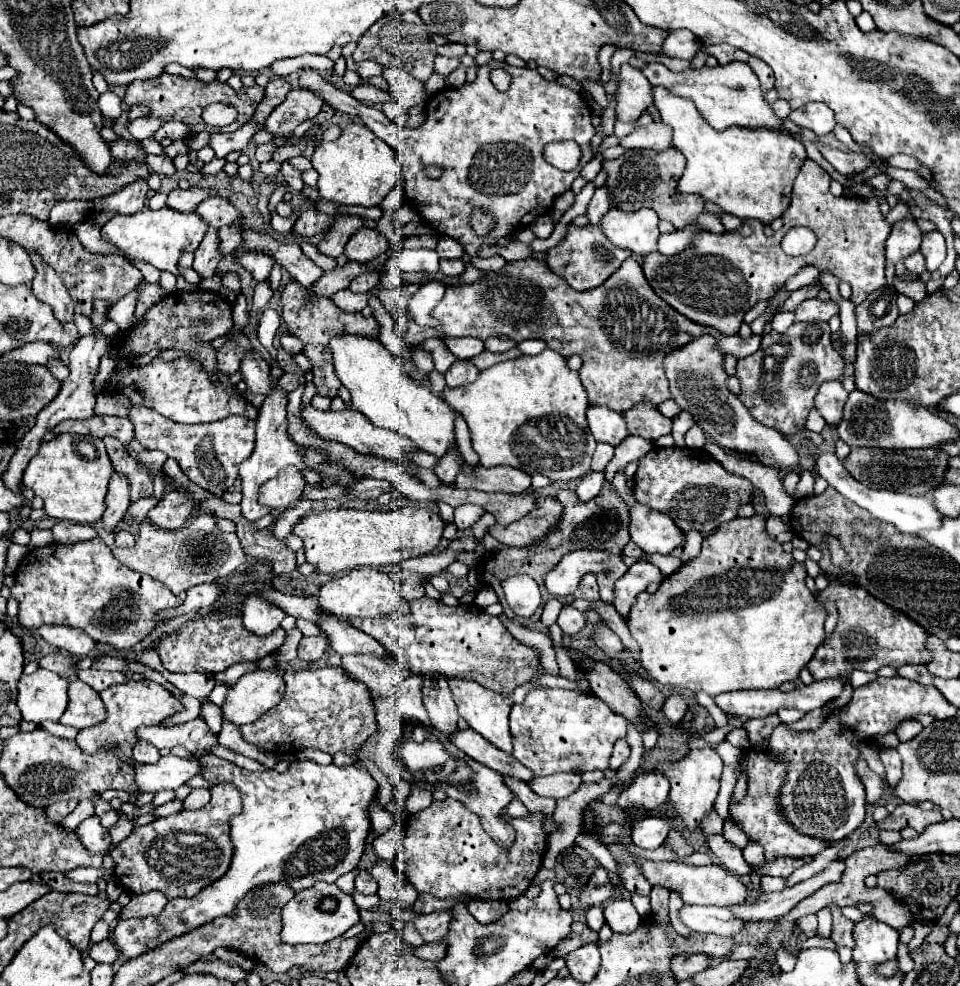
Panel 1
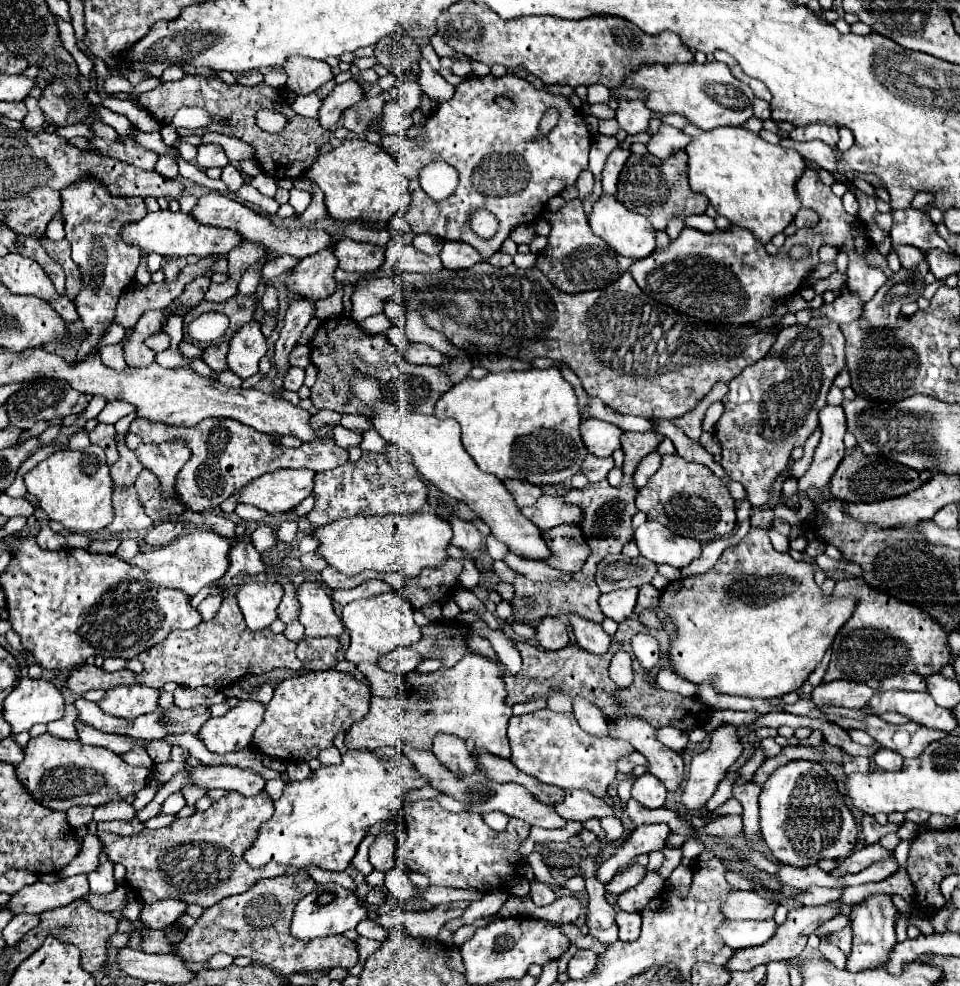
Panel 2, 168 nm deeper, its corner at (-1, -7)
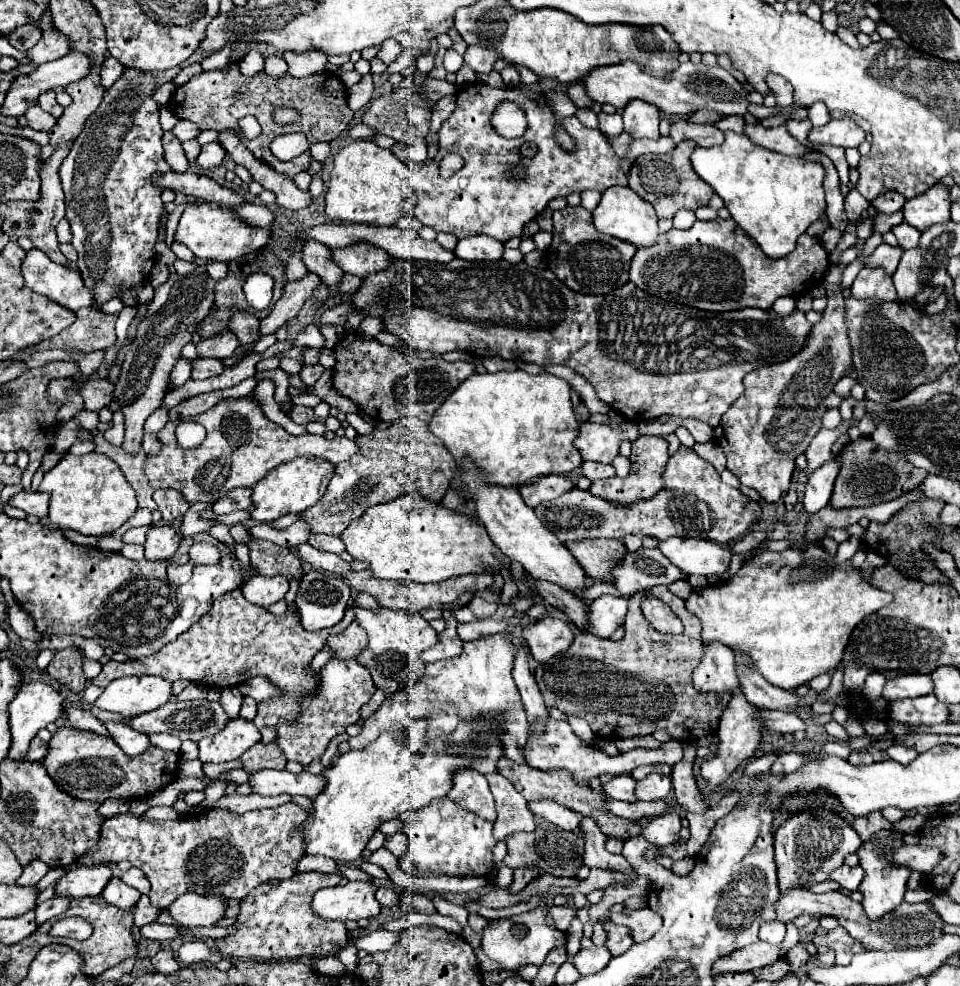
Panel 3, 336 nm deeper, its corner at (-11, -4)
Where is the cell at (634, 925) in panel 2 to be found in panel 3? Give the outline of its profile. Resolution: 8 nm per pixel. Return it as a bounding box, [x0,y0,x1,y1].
[610,908,662,942]

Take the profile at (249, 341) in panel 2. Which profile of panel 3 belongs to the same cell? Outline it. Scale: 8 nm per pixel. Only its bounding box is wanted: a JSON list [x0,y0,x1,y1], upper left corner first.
[228,310,260,346]

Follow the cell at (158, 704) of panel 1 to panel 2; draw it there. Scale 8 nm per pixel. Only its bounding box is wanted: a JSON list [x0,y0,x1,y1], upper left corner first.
[98,685,158,719]

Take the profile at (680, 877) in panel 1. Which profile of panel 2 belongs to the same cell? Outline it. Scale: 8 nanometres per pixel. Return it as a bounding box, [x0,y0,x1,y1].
[722,889,778,919]

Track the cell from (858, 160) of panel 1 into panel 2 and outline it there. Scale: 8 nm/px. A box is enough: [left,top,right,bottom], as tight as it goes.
[780,137,838,173]

